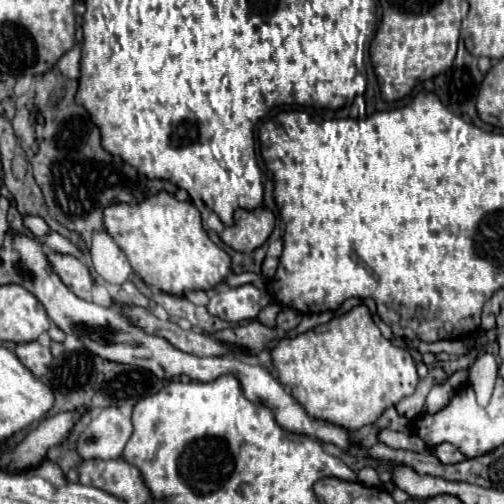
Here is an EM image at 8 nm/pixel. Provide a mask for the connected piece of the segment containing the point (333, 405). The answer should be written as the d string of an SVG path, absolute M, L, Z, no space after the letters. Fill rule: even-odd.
M367 306L333 318L295 338L283 338L271 350L277 380L291 390L311 418L357 430L373 424L387 408L415 392L419 382L413 356L383 338Z

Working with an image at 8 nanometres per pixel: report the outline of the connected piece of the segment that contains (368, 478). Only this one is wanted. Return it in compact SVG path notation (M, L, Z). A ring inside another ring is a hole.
M369 466L363 468L363 470L357 474L357 480L359 480L361 484L367 484L367 486L381 486L377 472L375 472L373 468L369 468Z

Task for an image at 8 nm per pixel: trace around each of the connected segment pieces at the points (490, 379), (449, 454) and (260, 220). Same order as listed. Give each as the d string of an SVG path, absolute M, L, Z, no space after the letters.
M483 354L479 358L473 360L473 364L469 366L469 384L477 394L477 400L485 400L479 404L487 404L493 392L493 384L497 378L497 360L493 354Z
M447 442L435 446L431 452L441 460L441 464L459 464L465 460L465 456L453 444L447 444Z
M259 206L255 210L235 210L235 224L227 226L219 238L237 252L253 252L271 234L275 216L269 208Z

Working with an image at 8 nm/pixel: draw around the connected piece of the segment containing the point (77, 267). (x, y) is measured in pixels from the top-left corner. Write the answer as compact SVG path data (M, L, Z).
M49 252L49 256L51 256L51 266L55 268L55 272L59 272L63 284L67 284L79 298L89 302L93 288L93 278L89 274L89 268L69 254Z

